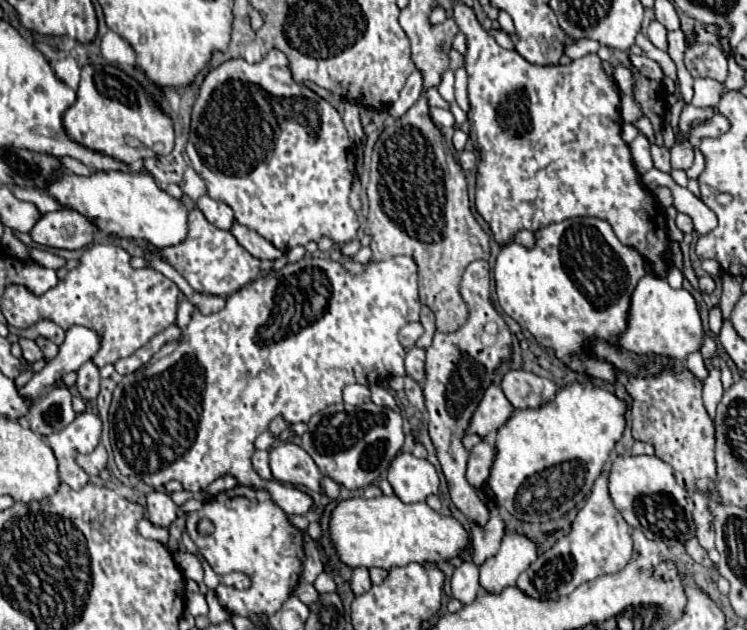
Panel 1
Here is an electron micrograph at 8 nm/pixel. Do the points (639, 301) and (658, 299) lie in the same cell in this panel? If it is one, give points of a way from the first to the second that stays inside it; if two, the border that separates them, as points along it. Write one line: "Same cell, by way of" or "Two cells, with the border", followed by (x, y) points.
Same cell, by way of (647, 307)

